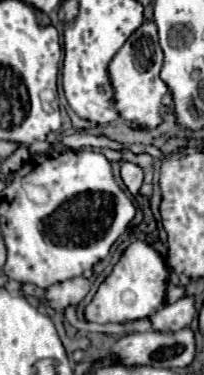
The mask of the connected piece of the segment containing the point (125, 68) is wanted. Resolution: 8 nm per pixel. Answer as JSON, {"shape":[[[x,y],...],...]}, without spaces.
{"shape":[[[153,21],[143,23],[109,63],[109,79],[113,87],[115,111],[133,129],[155,129],[163,123],[161,99],[167,95],[169,87],[159,77],[161,67],[163,67],[163,51],[159,47],[157,27]]]}

